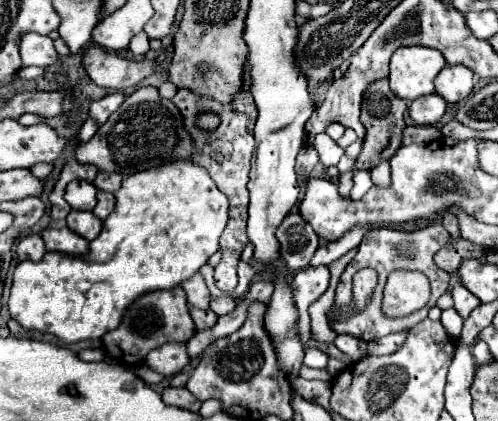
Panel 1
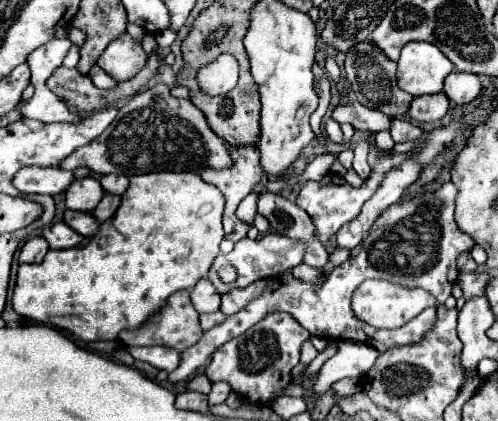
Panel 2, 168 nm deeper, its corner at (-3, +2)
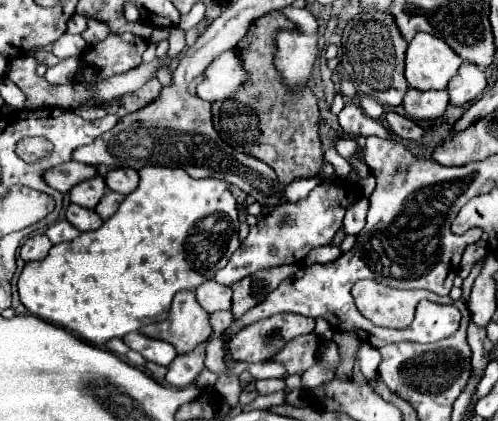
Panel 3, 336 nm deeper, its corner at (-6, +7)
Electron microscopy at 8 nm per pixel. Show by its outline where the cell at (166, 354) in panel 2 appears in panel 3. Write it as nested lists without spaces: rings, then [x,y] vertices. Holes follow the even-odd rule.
[[[130,332],[124,342],[140,352],[144,356],[146,362],[154,362],[154,364],[160,364],[160,366],[168,366],[174,358],[176,358],[176,352],[174,352],[174,346],[172,344],[166,344],[162,340],[154,340],[154,338],[148,338],[140,332]]]

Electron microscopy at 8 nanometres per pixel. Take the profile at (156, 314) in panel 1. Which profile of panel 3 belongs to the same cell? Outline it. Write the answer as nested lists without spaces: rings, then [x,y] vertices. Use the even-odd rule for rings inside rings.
[[[178,292],[168,318],[148,324],[140,328],[140,332],[172,344],[178,354],[188,354],[196,346],[208,342],[212,326],[208,322],[208,312],[196,302],[194,292]]]

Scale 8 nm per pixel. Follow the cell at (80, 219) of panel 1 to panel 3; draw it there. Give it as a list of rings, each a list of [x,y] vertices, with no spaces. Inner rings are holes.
[[[70,204],[68,210],[66,210],[66,220],[78,228],[80,232],[88,232],[88,230],[96,230],[102,226],[102,218],[94,212],[94,210],[88,210],[88,208],[82,208],[82,206],[76,206],[76,204]]]

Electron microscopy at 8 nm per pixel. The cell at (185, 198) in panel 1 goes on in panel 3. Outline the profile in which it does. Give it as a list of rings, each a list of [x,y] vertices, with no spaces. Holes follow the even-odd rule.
[[[146,166],[138,174],[138,188],[124,198],[110,220],[94,232],[82,232],[72,242],[52,246],[44,260],[28,262],[18,280],[20,302],[30,314],[72,330],[72,334],[94,346],[102,346],[112,338],[124,338],[148,322],[162,320],[176,292],[196,290],[202,282],[212,280],[240,248],[236,200],[224,180],[196,180],[184,170],[168,166]]]

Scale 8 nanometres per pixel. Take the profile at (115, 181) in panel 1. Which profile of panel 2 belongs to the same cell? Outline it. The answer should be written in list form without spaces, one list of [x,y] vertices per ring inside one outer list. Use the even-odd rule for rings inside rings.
[[[101,175],[99,177],[99,183],[101,187],[107,191],[107,193],[115,193],[115,195],[123,195],[127,185],[129,185],[129,179],[125,175]]]

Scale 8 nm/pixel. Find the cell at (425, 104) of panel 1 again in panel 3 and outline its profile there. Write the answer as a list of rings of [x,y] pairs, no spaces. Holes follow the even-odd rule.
[[[408,88],[402,102],[406,114],[414,120],[436,120],[448,106],[448,92],[444,90],[416,90]]]

